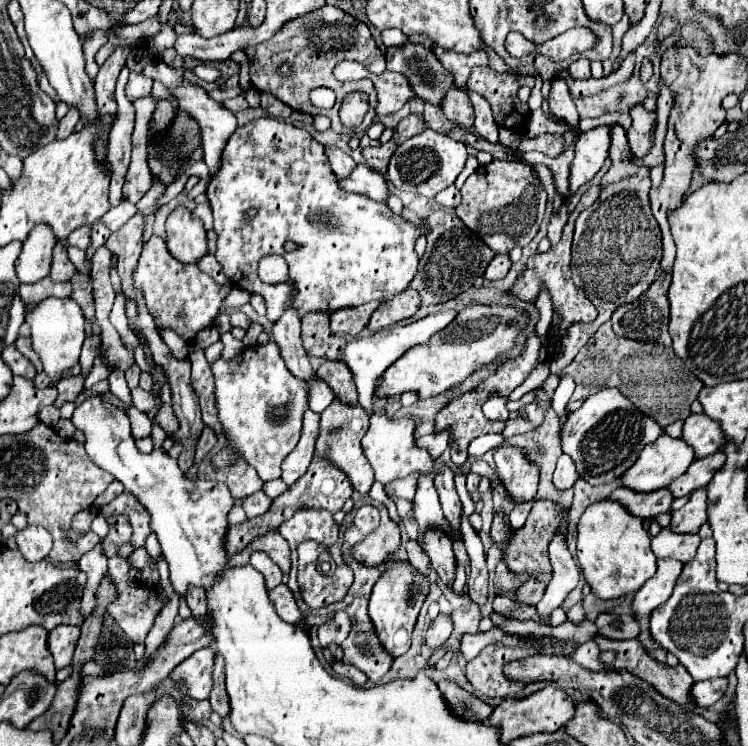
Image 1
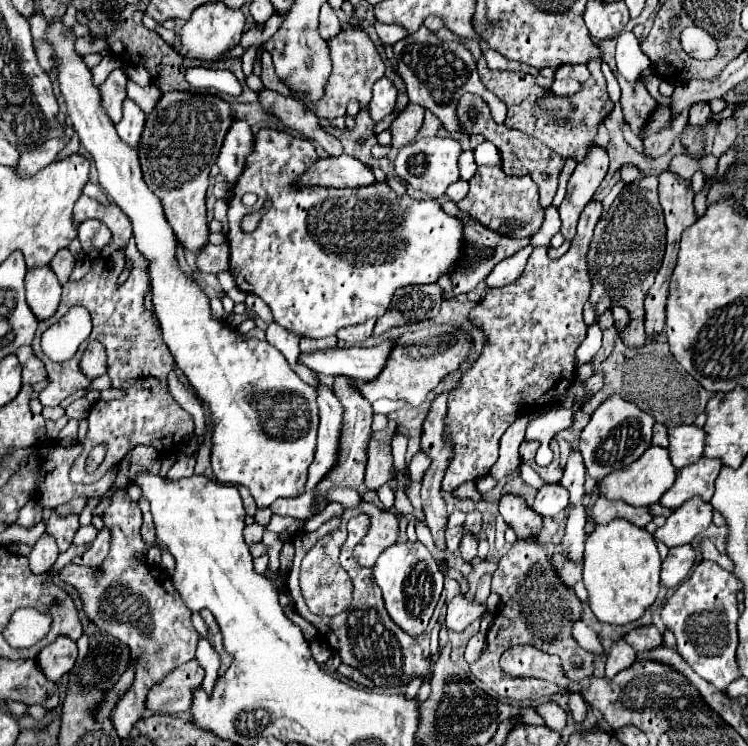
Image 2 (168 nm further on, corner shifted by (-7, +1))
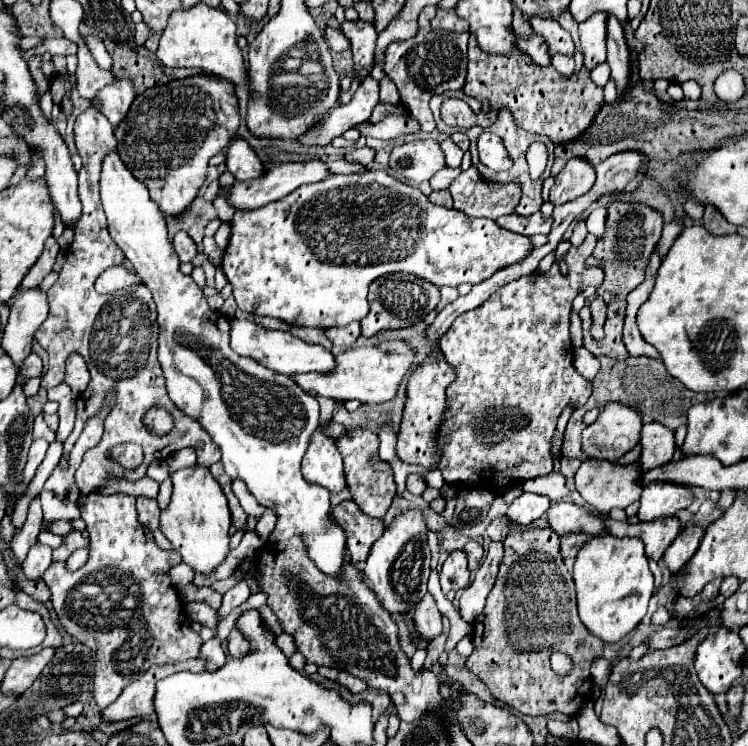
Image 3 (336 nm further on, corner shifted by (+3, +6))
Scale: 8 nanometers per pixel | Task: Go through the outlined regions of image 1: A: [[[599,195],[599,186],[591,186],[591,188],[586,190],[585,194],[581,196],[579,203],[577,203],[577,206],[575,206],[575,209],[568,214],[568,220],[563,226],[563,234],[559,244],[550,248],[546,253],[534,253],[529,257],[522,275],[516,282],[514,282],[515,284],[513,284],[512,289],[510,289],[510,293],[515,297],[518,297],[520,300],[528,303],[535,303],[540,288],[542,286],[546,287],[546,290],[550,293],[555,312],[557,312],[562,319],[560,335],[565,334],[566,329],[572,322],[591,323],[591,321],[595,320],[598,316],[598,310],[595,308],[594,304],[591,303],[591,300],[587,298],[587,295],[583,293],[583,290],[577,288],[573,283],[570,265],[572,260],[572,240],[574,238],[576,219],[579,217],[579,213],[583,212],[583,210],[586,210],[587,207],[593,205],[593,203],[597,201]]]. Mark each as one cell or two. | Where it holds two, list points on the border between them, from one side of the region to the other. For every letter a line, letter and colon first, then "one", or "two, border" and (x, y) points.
A: one

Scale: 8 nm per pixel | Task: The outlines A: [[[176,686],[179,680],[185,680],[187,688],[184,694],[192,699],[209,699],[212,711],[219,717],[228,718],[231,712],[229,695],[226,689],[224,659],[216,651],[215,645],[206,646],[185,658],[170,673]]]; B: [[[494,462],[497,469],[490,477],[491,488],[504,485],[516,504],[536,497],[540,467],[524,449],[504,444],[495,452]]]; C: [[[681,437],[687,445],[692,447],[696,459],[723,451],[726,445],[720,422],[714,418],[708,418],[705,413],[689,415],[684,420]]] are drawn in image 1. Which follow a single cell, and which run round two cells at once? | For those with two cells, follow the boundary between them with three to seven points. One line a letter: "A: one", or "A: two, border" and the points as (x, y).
A: two, border (218, 653), (214, 658), (212, 667), (212, 689), (208, 696), (209, 698)
B: one
C: one

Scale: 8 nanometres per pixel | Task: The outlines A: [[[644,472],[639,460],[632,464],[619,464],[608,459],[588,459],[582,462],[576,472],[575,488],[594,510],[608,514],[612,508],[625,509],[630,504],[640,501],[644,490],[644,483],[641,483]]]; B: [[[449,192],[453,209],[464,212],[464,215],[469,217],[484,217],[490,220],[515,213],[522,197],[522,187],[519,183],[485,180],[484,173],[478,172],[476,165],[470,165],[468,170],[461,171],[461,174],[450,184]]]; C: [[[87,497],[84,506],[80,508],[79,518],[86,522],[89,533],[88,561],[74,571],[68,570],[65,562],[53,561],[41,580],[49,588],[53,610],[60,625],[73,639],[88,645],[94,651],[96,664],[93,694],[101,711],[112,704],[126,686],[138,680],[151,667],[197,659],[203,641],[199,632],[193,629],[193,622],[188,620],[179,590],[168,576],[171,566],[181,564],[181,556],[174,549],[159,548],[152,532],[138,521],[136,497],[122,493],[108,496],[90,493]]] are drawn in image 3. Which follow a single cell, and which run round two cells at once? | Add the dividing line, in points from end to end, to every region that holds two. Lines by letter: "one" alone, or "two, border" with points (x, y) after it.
A: one
B: one
C: one

